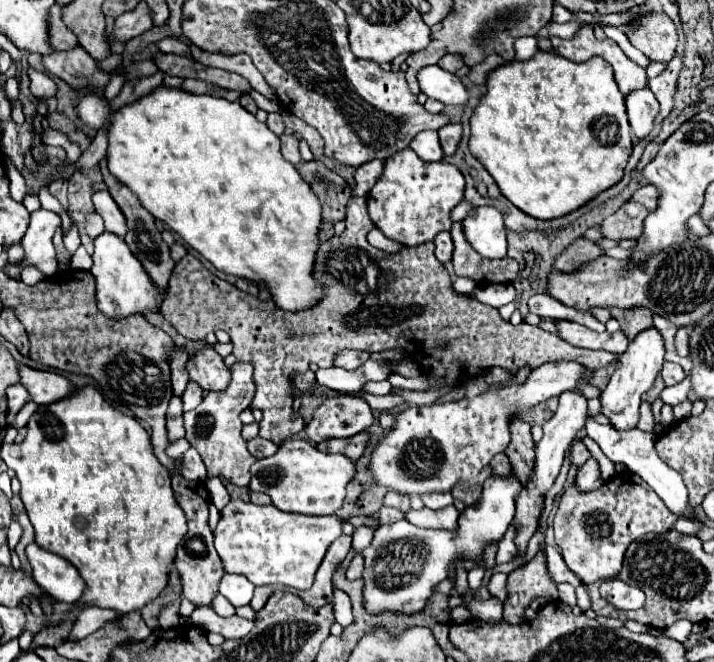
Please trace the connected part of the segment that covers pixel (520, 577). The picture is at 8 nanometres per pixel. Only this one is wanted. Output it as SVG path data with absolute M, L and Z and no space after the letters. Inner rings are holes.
M543 547L535 555L533 561L525 563L523 567L511 571L507 579L507 591L511 593L503 607L503 619L511 625L525 621L525 609L529 603L541 595L553 595L557 597L557 587L553 585L547 565L545 565L545 553Z

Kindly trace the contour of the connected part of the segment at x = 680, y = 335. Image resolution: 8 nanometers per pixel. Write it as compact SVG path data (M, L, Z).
M679 329L677 331L675 345L677 345L677 351L679 351L681 357L687 357L689 355L689 331L687 329Z

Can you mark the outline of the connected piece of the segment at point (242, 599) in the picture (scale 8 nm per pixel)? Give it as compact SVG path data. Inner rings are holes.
M223 575L221 585L219 585L219 593L233 605L233 607L241 607L241 605L249 605L251 597L253 597L253 585L249 583L249 579L245 579L243 575Z

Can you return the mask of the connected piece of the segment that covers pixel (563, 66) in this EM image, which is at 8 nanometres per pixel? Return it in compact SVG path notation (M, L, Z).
M539 51L529 61L511 61L511 63L507 63L503 67L497 67L495 71L489 73L489 79L487 79L487 95L481 99L479 107L471 115L469 149L485 165L485 169L497 181L501 193L517 209L521 209L527 215L531 215L535 219L541 219L541 221L549 221L549 219L557 219L557 217L569 215L569 213L577 211L579 207L583 207L585 203L589 203L591 199L595 199L599 193L607 191L609 187L617 185L623 179L625 165L627 165L629 155L631 155L631 149L633 149L631 147L631 125L629 125L629 117L627 117L627 111L625 111L625 95L619 91L619 87L617 87L617 83L613 79L613 69L609 67L609 63L605 59L593 57L593 59L585 61L585 63L573 63L569 59L561 59L561 55L557 55L557 53Z

